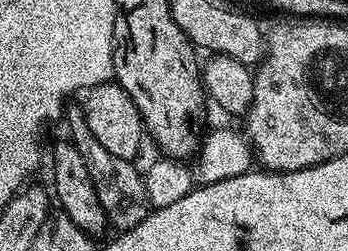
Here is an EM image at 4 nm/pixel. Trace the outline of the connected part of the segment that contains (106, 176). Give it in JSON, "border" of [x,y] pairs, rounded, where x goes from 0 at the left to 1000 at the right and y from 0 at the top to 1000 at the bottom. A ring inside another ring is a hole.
{"border":[[[193,410],[184,430],[184,494],[201,506],[195,554],[218,582],[218,598],[230,598],[230,629],[241,629],[253,693],[264,693],[264,741],[276,741],[276,789],[287,789],[287,821],[299,821],[313,904],[328,916],[385,908],[414,884],[414,869],[437,837],[411,689],[394,685],[376,641],[333,629],[333,614],[310,614],[310,598],[299,598],[299,582],[287,582],[287,566],[264,550],[264,518],[253,518],[244,426],[233,410],[213,410]]]}

